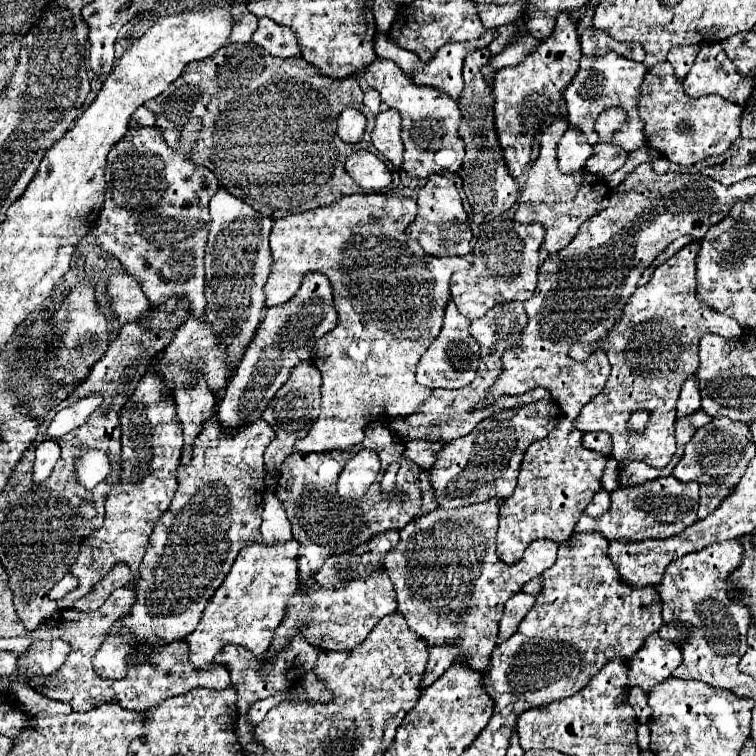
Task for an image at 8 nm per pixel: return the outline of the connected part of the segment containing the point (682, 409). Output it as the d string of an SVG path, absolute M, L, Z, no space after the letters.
M690 376L684 386L682 386L682 392L680 392L680 398L678 398L678 404L676 404L676 416L686 416L686 414L692 414L700 410L700 386L698 386L698 378L696 376Z

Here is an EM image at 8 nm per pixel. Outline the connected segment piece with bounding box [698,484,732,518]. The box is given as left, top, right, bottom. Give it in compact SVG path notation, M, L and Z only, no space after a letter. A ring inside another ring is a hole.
M700 486L700 508L698 508L698 516L706 518L706 514L710 514L732 490L728 486Z

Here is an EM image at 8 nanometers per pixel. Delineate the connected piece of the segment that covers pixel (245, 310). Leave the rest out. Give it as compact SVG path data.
M224 188L210 200L210 232L206 242L206 318L212 330L226 344L226 362L230 368L236 368L240 358L244 356L248 344L254 338L254 332L266 312L264 300L264 284L274 264L268 236L272 228L272 220L244 200L232 196Z

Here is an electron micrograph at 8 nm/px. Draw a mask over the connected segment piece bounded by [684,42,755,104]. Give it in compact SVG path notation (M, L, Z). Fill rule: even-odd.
M718 42L700 48L694 66L684 78L684 92L688 96L700 98L718 94L736 104L744 104L754 86L752 78L744 78L736 72Z

